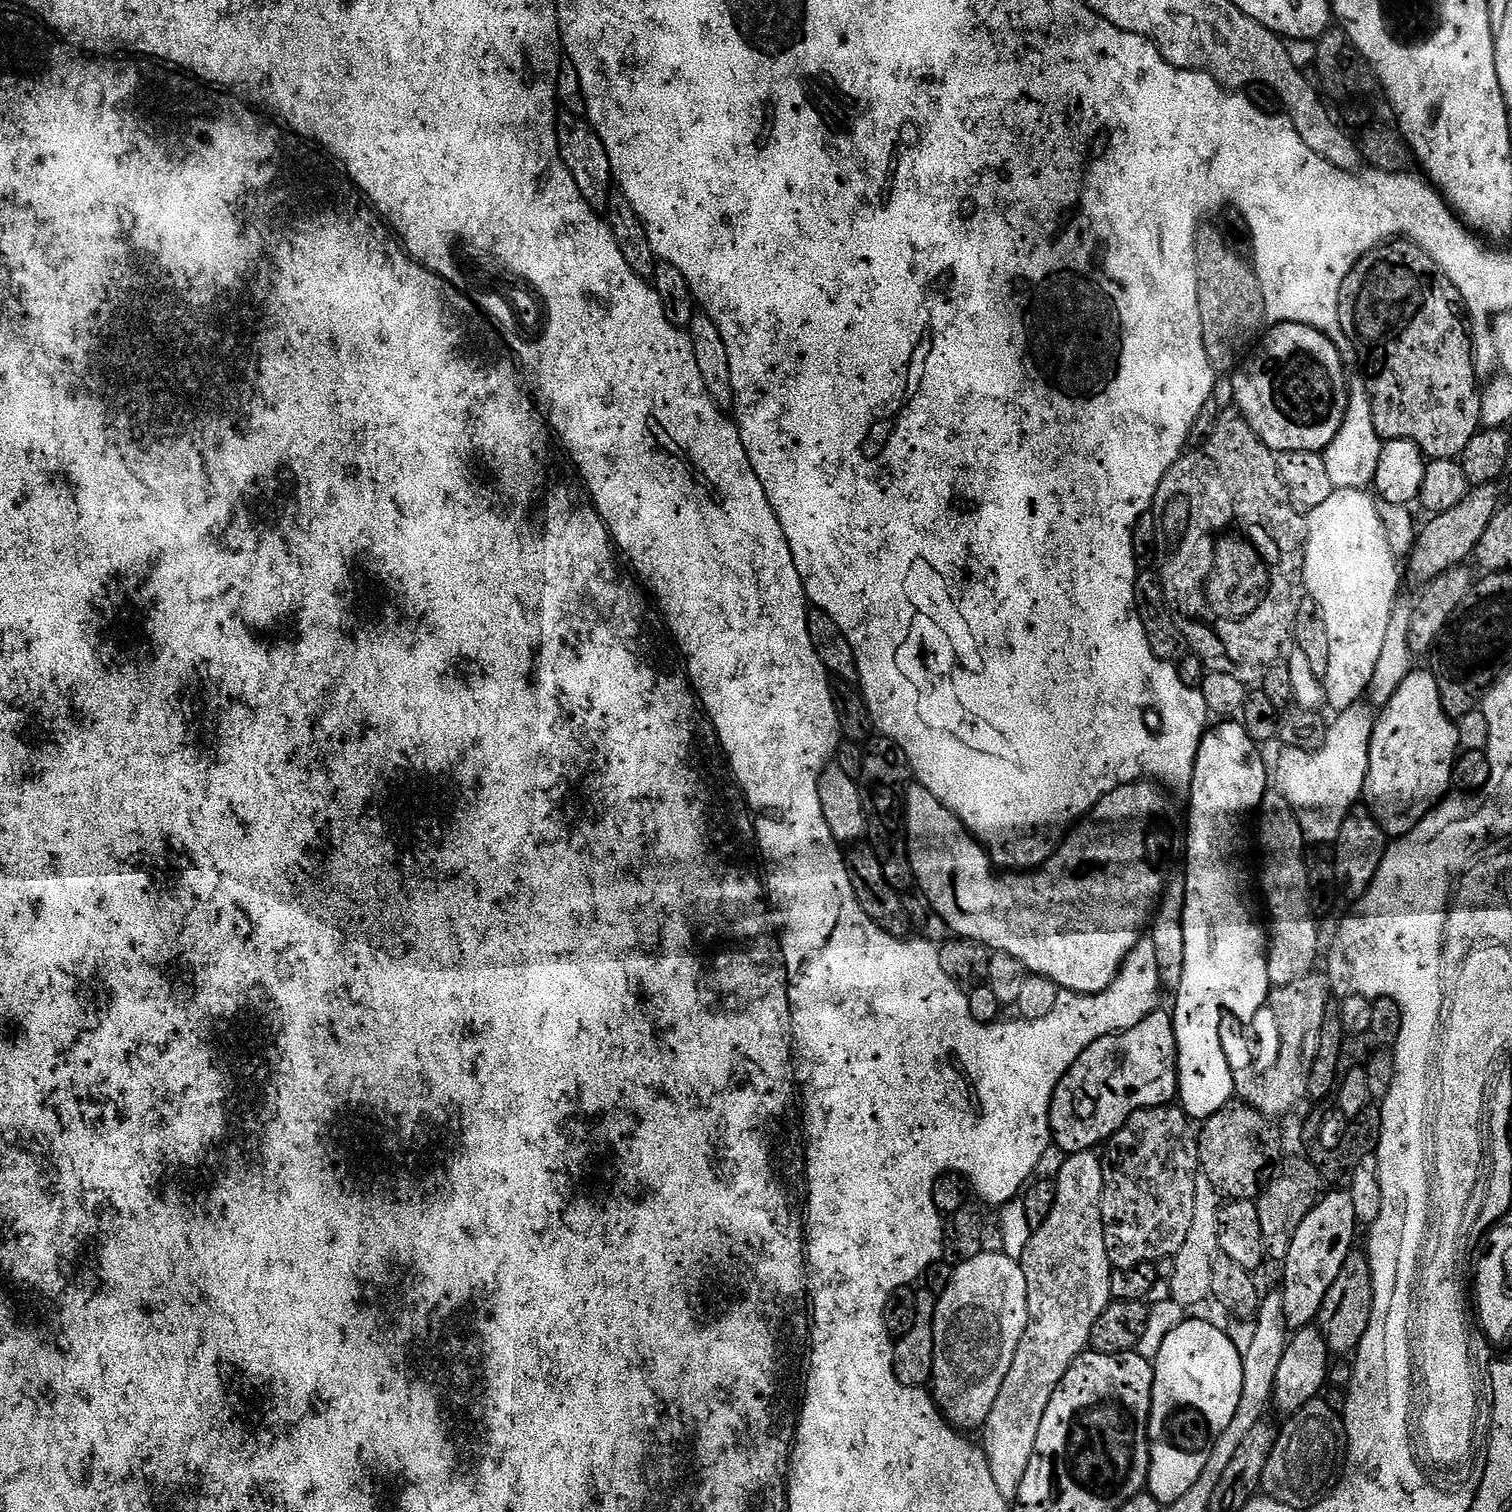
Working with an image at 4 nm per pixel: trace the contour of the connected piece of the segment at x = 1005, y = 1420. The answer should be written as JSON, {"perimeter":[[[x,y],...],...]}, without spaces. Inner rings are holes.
{"perimeter":[[[998,1390],[994,1406],[990,1406],[990,1414],[982,1429],[983,1455],[990,1462],[990,1474],[994,1478],[994,1486],[998,1486],[998,1494],[1005,1496],[1009,1502],[1015,1501],[1018,1494],[1018,1486],[1026,1474],[1026,1466],[1038,1438],[1042,1414],[1051,1397],[1050,1394],[1002,1394],[1002,1390]]]}

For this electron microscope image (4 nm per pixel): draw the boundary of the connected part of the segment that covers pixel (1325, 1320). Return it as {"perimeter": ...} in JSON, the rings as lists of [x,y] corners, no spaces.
{"perimeter":[[[1354,1250],[1342,1262],[1342,1270],[1338,1270],[1338,1278],[1334,1278],[1334,1286],[1326,1294],[1320,1307],[1318,1327],[1324,1333],[1324,1341],[1328,1343],[1329,1353],[1340,1356],[1355,1353],[1362,1338],[1366,1334],[1366,1326],[1370,1326],[1372,1313],[1372,1271],[1368,1261],[1368,1253]]]}

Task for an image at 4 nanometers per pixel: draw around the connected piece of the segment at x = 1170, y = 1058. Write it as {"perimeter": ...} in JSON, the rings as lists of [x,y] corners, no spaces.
{"perimeter":[[[1157,1010],[1138,1022],[1133,1029],[1114,1033],[1112,1036],[1098,1038],[1088,1049],[1082,1050],[1078,1062],[1070,1066],[1062,1082],[1052,1095],[1052,1105],[1048,1108],[1048,1126],[1052,1140],[1064,1154],[1086,1152],[1095,1149],[1095,1144],[1103,1145],[1134,1114],[1143,1108],[1159,1108],[1173,1103],[1177,1097],[1174,1049],[1176,1046],[1173,1027],[1164,1028],[1166,1016]]]}

